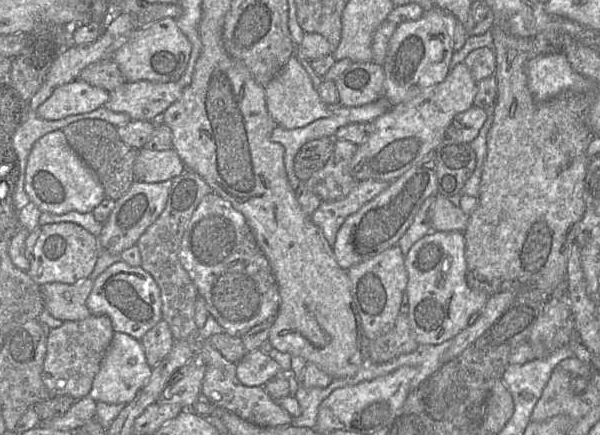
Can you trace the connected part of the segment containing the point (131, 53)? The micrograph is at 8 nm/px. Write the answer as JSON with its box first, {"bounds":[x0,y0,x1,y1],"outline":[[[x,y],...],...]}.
{"bounds":[112,18,191,82],"outline":[[[163,18],[151,25],[134,29],[128,41],[113,54],[112,60],[127,82],[176,82],[186,69],[191,48],[190,41],[179,29],[175,19]]]}

